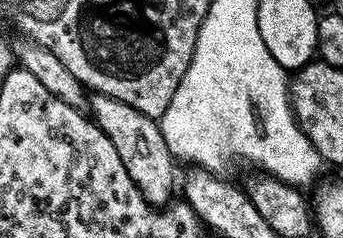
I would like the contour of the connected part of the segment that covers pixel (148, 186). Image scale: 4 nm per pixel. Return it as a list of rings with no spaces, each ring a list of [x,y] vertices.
[[[93,94],[90,99],[90,118],[110,137],[110,145],[118,149],[118,157],[122,157],[122,165],[126,165],[126,173],[130,173],[130,181],[138,185],[142,197],[153,205],[164,205],[173,198],[172,186],[177,186],[177,160],[173,159],[170,149],[160,132],[157,120],[146,117],[146,113],[138,113],[130,105],[118,101],[114,97]]]

